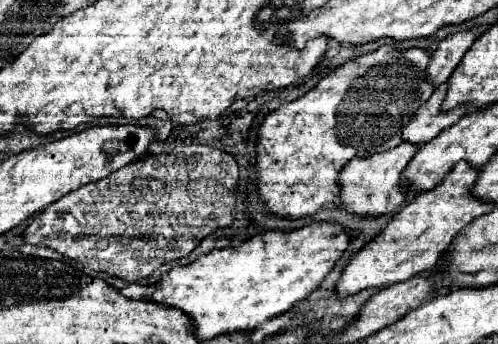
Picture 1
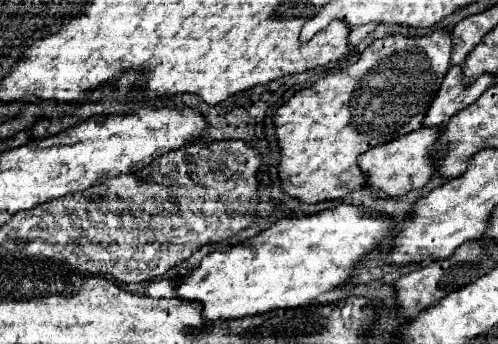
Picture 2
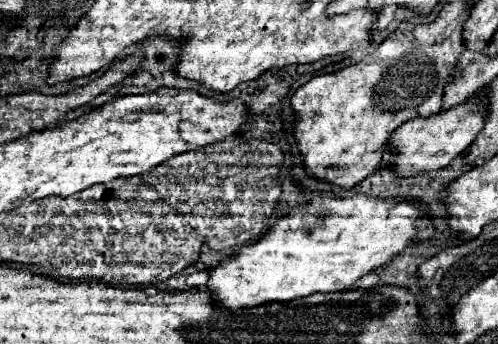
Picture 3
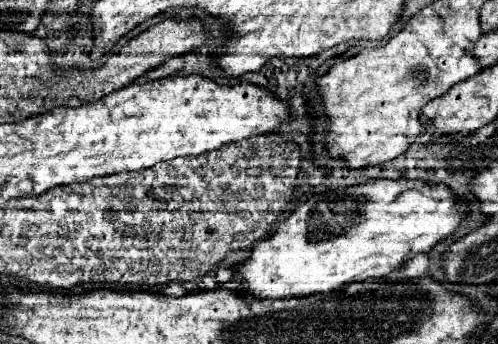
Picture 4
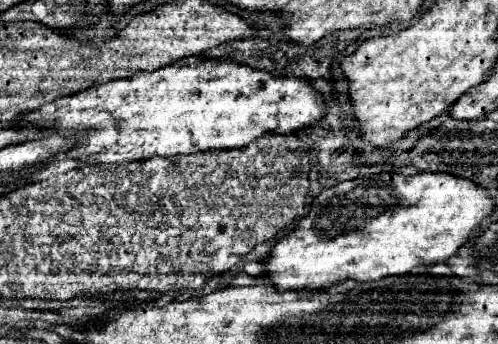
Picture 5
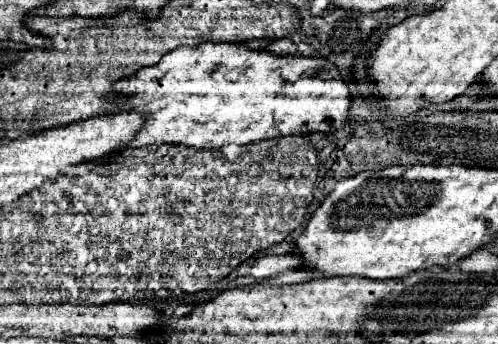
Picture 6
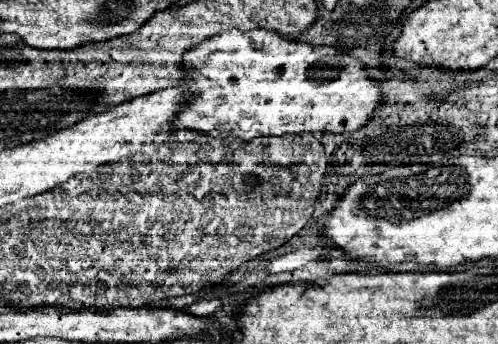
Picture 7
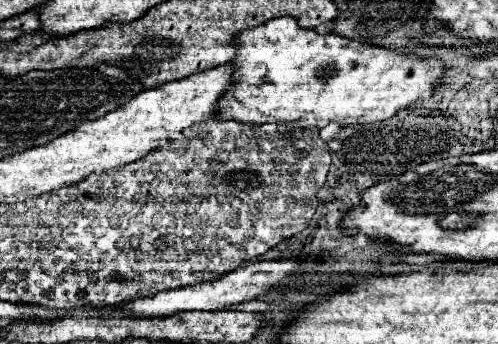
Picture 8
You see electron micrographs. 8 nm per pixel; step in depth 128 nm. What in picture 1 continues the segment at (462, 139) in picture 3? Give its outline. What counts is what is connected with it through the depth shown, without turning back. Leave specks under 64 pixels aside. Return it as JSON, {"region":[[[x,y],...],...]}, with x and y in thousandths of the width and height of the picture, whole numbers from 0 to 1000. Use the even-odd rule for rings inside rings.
{"region":[[[803,419],[771,448],[751,448],[743,459],[707,459],[679,512],[683,541],[683,610],[699,622],[715,622],[727,634],[759,634],[771,622],[791,622],[815,587],[815,547],[803,529],[803,512],[835,448],[839,430],[819,430],[819,419]]]}

